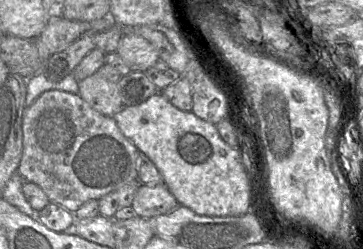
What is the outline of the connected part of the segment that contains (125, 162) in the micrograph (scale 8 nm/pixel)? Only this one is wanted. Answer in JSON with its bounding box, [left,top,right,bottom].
[18,90,138,213]

